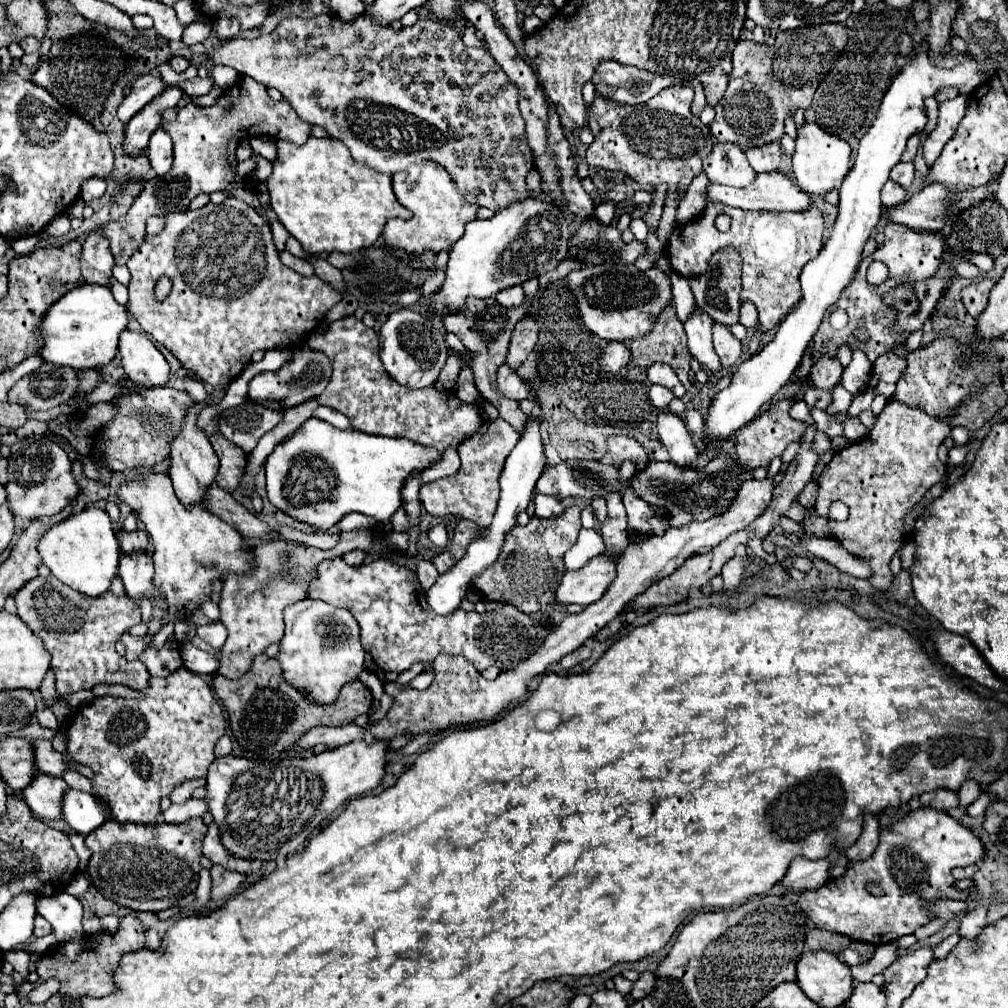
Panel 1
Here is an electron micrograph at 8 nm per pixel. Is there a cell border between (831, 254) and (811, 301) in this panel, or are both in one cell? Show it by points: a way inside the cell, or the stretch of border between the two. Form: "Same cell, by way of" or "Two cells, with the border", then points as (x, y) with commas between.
Same cell, by way of (817, 278)

